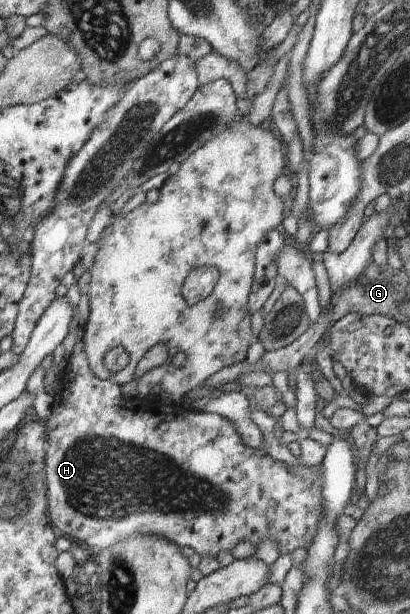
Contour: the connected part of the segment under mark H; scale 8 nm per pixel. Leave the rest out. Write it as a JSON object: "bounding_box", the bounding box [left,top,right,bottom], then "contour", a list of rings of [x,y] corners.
{"bounding_box":[44,340,324,557],"contour":[[[82,340],[75,343],[66,369],[57,376],[60,391],[53,395],[52,413],[45,423],[48,434],[44,464],[48,515],[55,528],[59,528],[65,537],[86,546],[90,552],[109,548],[112,544],[136,534],[163,535],[180,547],[193,548],[201,557],[205,554],[217,557],[220,553],[231,553],[239,543],[251,543],[257,547],[268,539],[274,539],[280,555],[292,553],[297,548],[308,550],[315,538],[318,525],[324,519],[322,465],[310,467],[304,465],[299,458],[296,465],[289,465],[285,461],[272,458],[268,453],[262,453],[259,449],[248,447],[239,436],[235,423],[228,421],[223,415],[187,409],[182,404],[170,405],[161,399],[153,400],[141,396],[126,399],[117,381],[104,381],[91,372],[84,348]]]}

